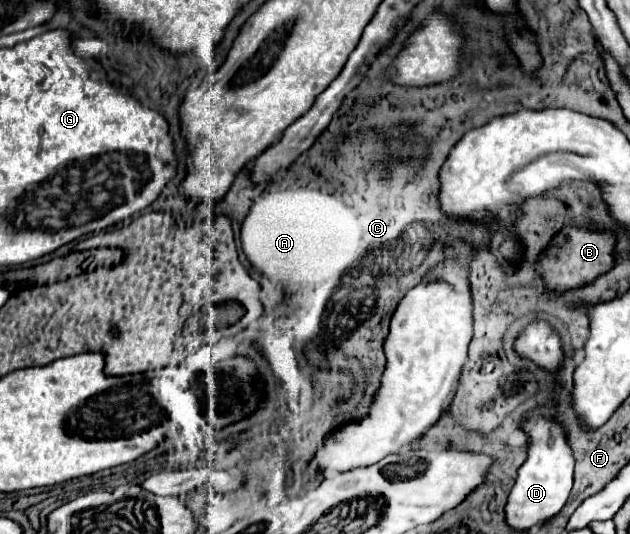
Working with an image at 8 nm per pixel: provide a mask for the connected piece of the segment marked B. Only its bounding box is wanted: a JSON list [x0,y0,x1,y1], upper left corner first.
[539,227,613,291]

